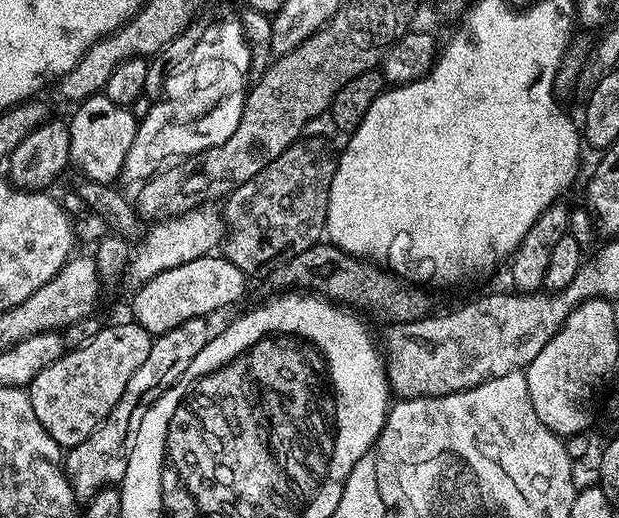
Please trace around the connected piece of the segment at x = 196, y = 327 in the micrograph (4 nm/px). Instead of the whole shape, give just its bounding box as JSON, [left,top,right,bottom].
[64,317,211,501]

